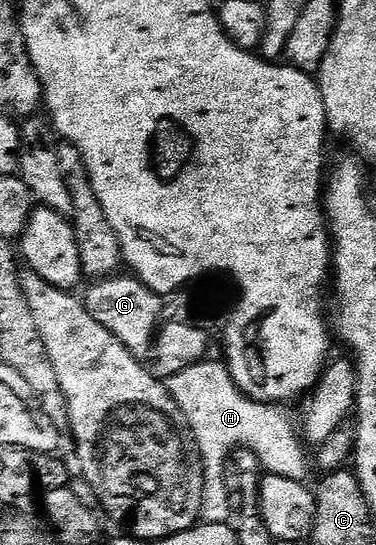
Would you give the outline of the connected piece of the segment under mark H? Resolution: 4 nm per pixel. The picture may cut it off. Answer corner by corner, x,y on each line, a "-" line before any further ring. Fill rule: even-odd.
193,361
184,370
171,374
166,380
170,396
182,408
186,420
192,429
192,435
200,449
204,461
204,522
227,523
228,519
228,486
224,483
224,466
229,465
230,455
236,448
250,448
260,460
261,467
270,474
284,476
286,479
305,481
307,474
312,470
312,464
303,450
305,447
299,438
297,429
294,430
292,416
285,405
277,403
256,402
240,391
232,378
227,365
220,362

